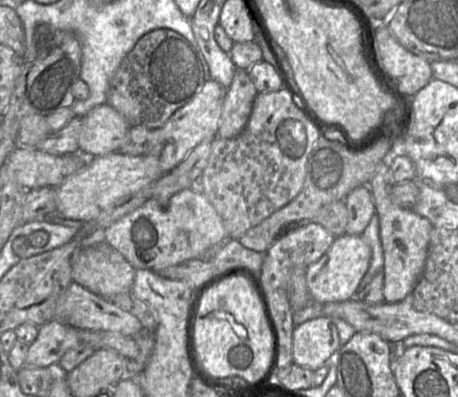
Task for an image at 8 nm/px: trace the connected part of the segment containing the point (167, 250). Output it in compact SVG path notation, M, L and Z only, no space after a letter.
M187 188L173 194L167 208L162 208L156 199L147 200L105 228L105 239L135 269L157 272L214 253L228 239L228 233L206 195L200 189Z

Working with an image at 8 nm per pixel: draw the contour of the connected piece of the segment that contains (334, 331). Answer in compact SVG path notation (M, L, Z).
M320 316L296 325L293 331L293 363L316 371L328 364L340 349L338 329L331 317Z

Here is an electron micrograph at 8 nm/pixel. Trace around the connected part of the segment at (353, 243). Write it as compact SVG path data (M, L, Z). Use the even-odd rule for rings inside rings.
M361 235L335 237L325 254L306 269L306 285L311 299L319 304L343 302L355 297L357 287L371 261L371 248Z

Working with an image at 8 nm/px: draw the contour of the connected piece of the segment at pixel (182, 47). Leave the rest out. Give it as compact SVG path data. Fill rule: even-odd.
M155 29L143 35L122 60L111 80L106 104L119 112L131 127L157 129L179 108L187 104L201 90L204 83L202 64L189 41L171 29Z

